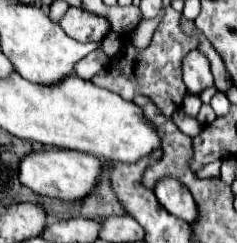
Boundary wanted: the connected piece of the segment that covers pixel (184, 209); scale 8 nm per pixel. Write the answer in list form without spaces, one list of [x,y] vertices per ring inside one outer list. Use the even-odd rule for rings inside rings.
[[[162,179],[156,189],[154,195],[158,197],[160,205],[174,217],[186,221],[186,223],[196,223],[198,221],[198,205],[192,197],[192,193],[188,191],[188,187],[184,187],[180,181],[176,179]]]

